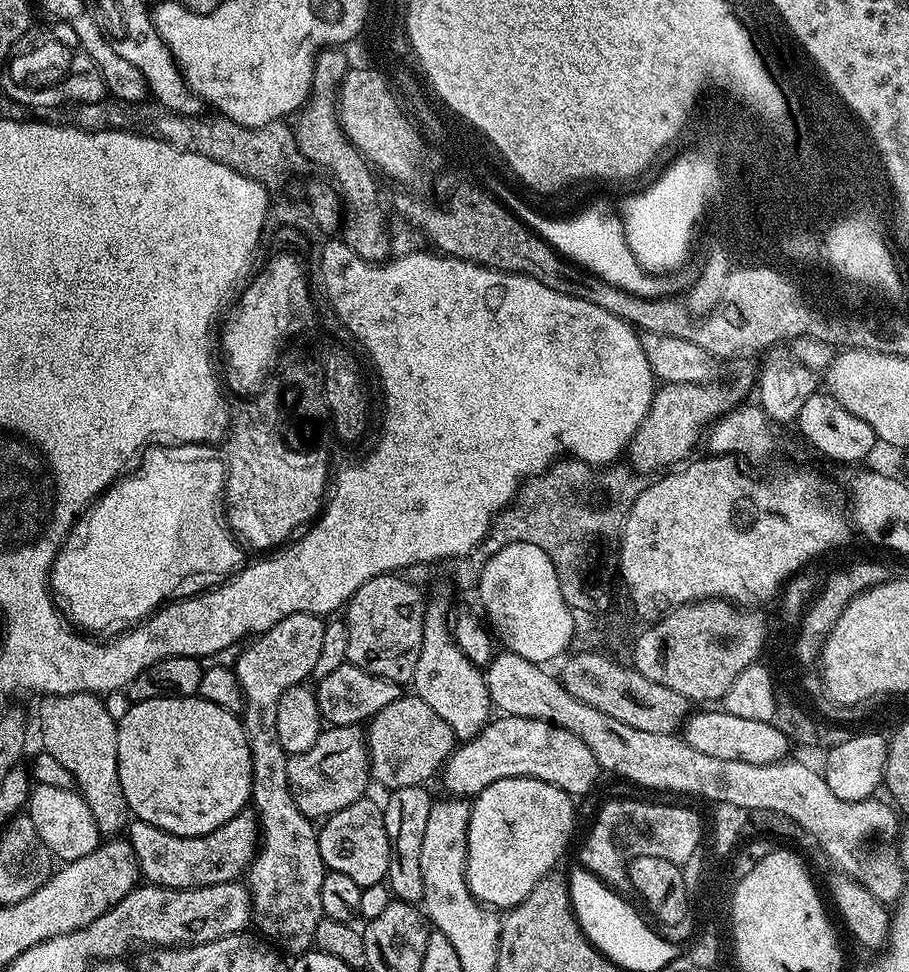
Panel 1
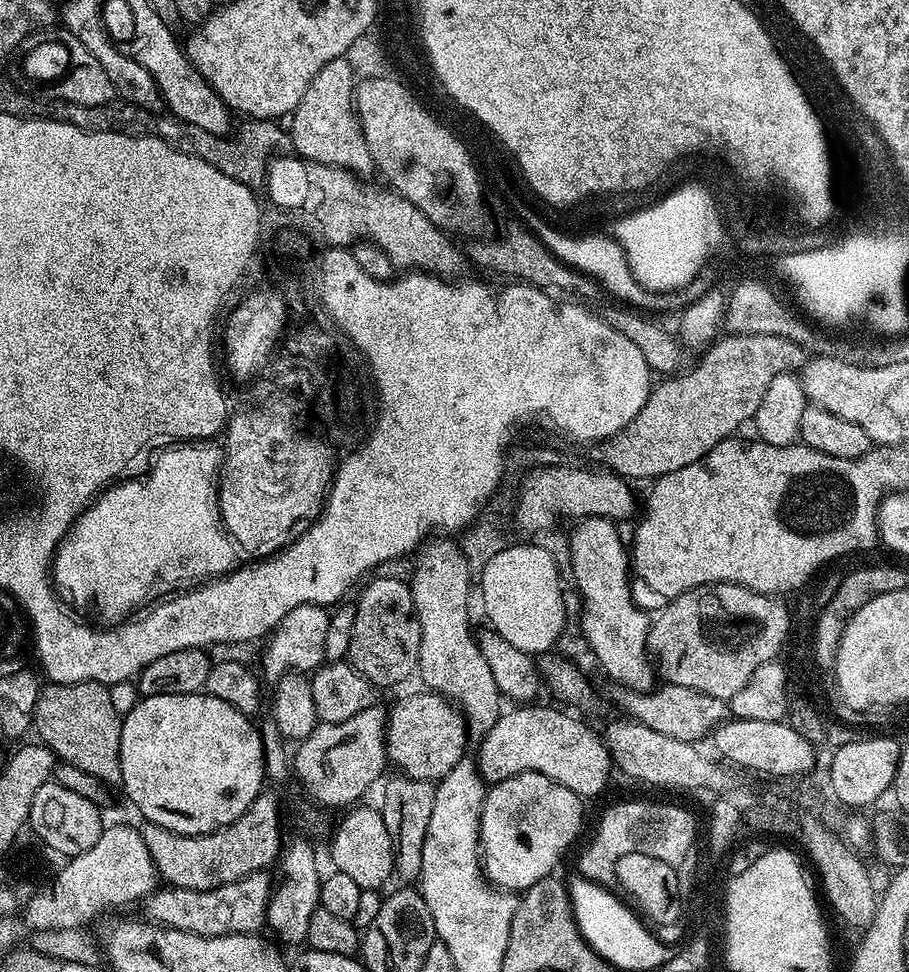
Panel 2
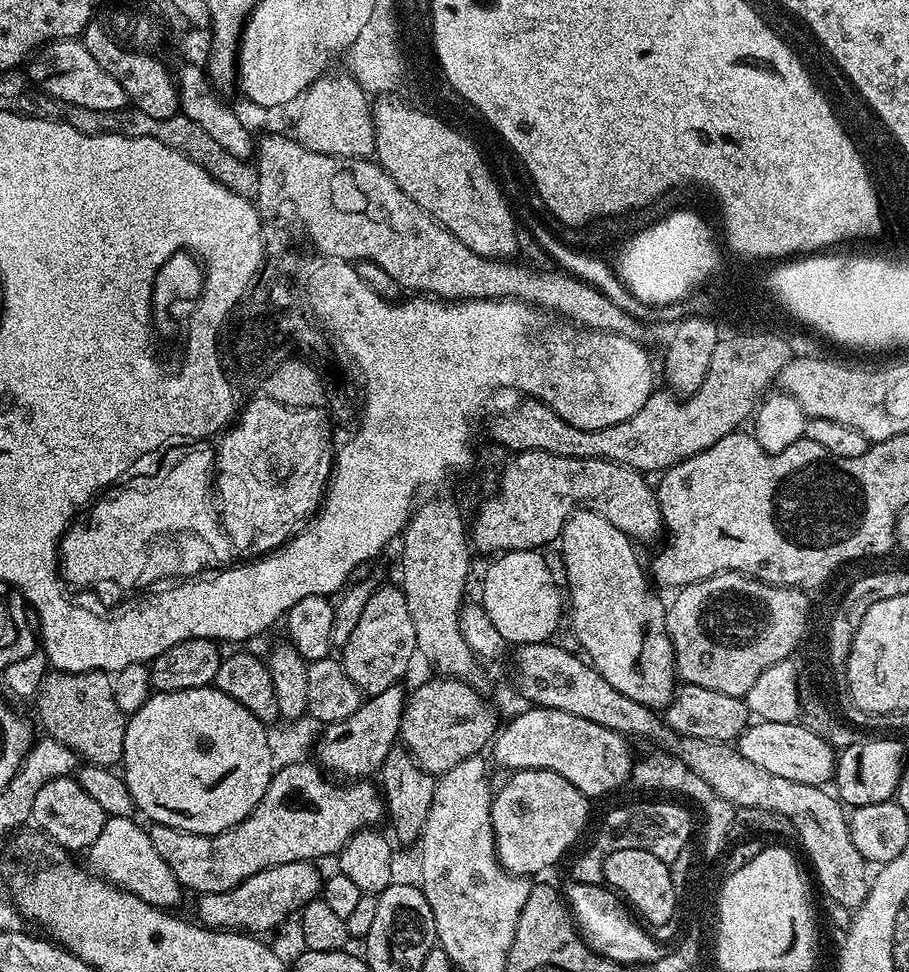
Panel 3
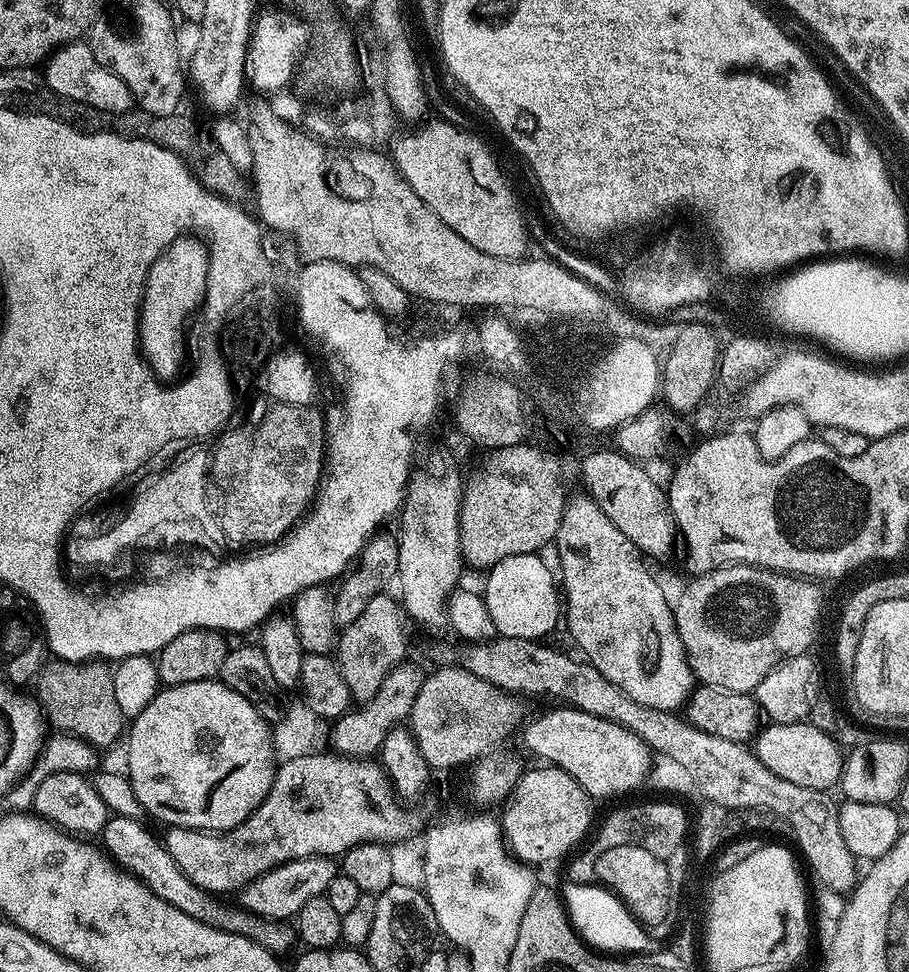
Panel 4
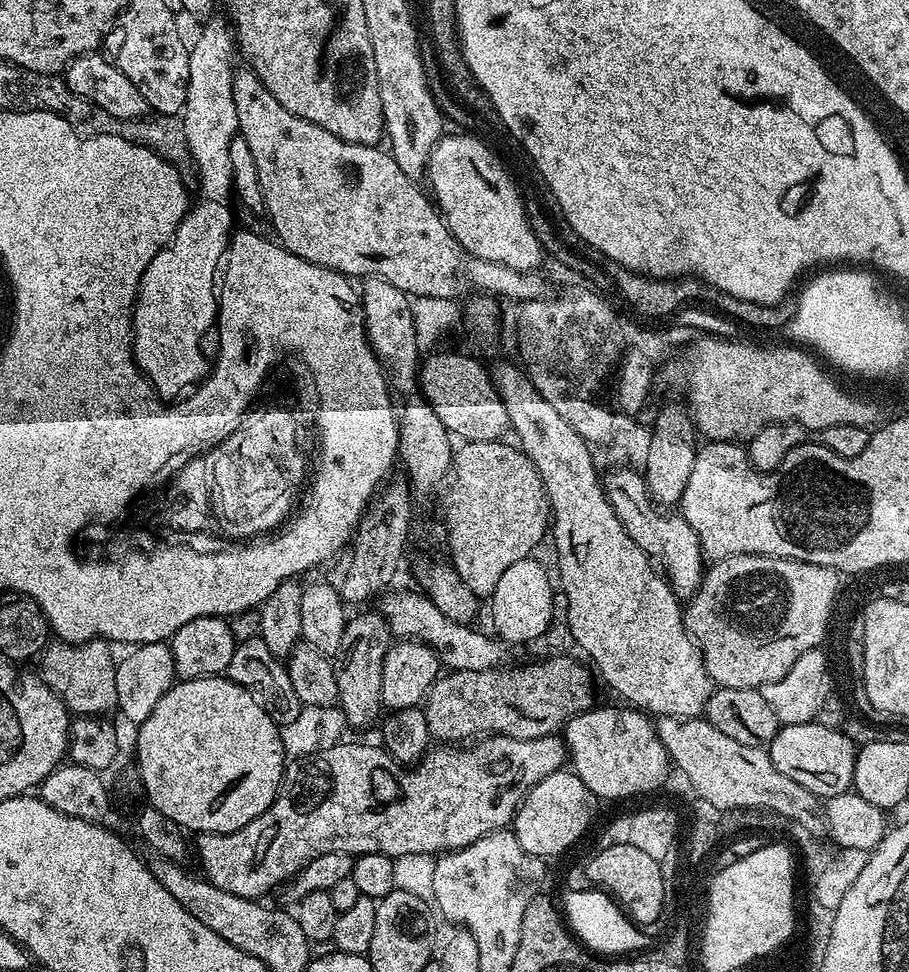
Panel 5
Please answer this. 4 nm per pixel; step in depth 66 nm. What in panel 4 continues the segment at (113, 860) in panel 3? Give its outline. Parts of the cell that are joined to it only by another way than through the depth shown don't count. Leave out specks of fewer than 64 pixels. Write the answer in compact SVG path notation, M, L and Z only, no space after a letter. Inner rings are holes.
M113 815L106 822L102 839L104 839L103 847L108 854L125 871L137 876L150 891L158 894L158 898L162 898L162 902L170 902L170 906L182 910L182 914L190 914L190 918L198 918L198 922L211 928L221 928L223 932L244 936L273 954L288 952L292 948L292 943L297 943L297 933L291 923L283 920L267 920L265 916L256 916L235 903L223 904L220 901L223 899L219 895L202 890L202 886L194 886L194 882L190 882L190 878L186 878L182 870L178 870L178 862L170 858L161 837L150 832L139 819L128 815Z

